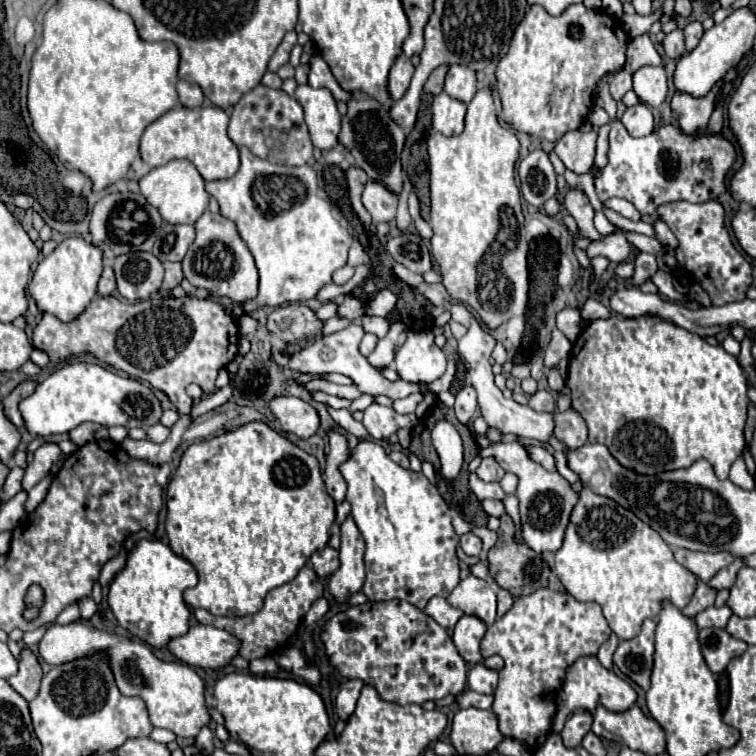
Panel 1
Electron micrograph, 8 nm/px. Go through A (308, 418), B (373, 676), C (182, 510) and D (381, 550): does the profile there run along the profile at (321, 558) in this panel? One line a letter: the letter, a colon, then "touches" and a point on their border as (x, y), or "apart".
A: apart
B: apart
C: touches (316, 551)
D: apart

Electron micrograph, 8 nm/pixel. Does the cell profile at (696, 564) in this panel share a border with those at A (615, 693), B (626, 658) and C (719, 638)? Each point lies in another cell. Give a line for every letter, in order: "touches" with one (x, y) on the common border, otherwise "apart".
A: apart
B: apart
C: apart

